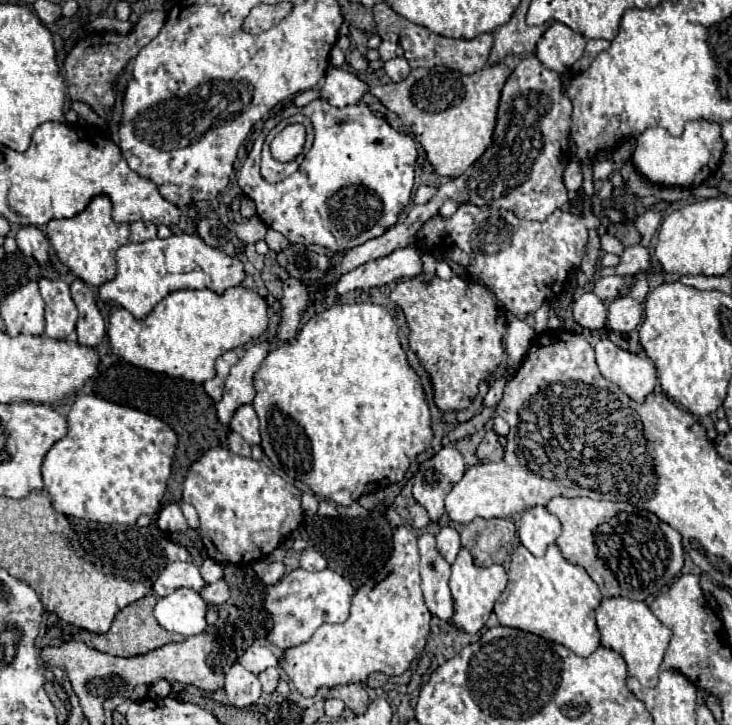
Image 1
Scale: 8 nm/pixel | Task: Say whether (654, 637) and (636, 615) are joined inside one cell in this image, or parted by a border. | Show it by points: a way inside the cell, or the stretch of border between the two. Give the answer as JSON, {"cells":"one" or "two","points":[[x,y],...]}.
{"cells":"one","points":[[646,626]]}

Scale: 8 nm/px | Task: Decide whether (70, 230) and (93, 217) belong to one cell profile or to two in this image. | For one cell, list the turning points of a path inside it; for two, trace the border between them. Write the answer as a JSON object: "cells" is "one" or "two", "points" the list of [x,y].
{"cells":"one","points":[[84,228]]}

